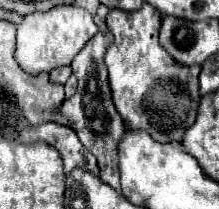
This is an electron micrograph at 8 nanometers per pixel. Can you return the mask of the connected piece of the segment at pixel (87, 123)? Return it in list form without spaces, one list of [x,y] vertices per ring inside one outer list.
[[[95,16],[95,22],[99,26],[99,32],[83,46],[83,50],[75,56],[71,68],[73,68],[73,74],[77,76],[79,80],[79,86],[77,86],[77,94],[71,98],[71,100],[65,100],[63,106],[61,106],[61,114],[73,122],[73,128],[81,140],[81,144],[91,152],[95,154],[97,162],[99,162],[99,168],[101,168],[101,180],[105,184],[109,184],[111,188],[115,188],[117,192],[121,192],[121,186],[119,186],[119,168],[117,168],[117,144],[125,132],[125,126],[123,126],[123,120],[119,116],[119,112],[115,110],[113,106],[113,100],[111,100],[111,88],[109,88],[109,80],[107,80],[107,68],[105,68],[105,62],[103,62],[103,56],[105,56],[105,50],[109,46],[109,42],[113,40],[111,32],[107,30],[105,22]]]

